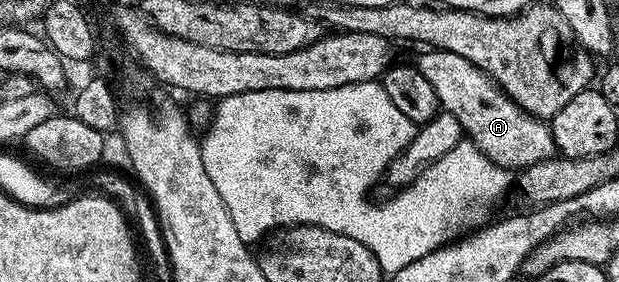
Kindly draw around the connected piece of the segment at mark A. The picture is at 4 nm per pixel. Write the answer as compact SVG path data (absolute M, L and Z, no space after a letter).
M427 47L422 52L413 65L425 75L425 83L433 87L442 112L456 116L466 140L474 143L494 165L508 171L522 171L533 163L556 156L550 124L517 107L489 74L473 67L469 59L453 55L453 51Z

